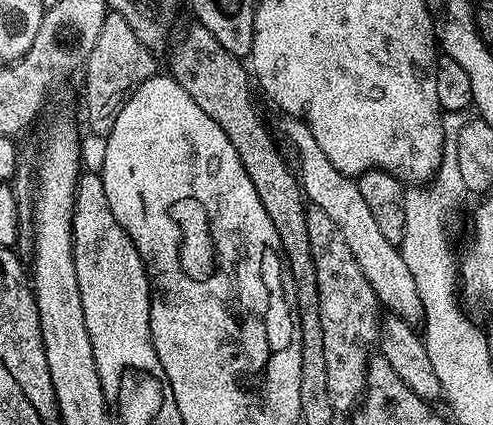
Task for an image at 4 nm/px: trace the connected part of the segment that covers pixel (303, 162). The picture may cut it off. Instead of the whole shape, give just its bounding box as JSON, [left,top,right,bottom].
[280,116,423,323]

